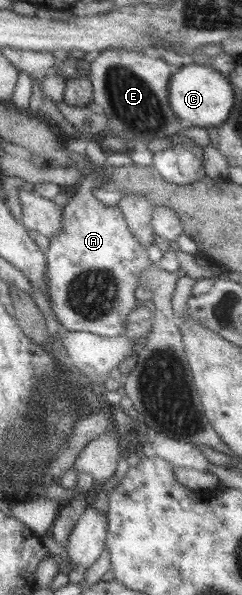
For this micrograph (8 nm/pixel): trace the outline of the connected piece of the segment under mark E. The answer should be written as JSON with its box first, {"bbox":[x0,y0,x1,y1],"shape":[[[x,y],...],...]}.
{"bbox":[91,48,185,149],"shape":[[[115,48],[103,51],[91,64],[93,97],[95,108],[105,112],[109,118],[109,135],[127,139],[129,149],[135,141],[155,141],[165,139],[185,130],[179,126],[181,119],[171,109],[168,83],[172,65],[167,64],[155,53],[141,51],[117,51]]]}

